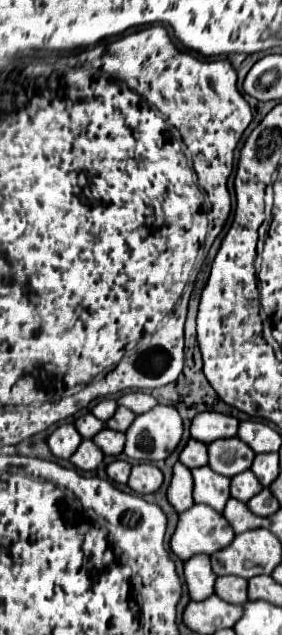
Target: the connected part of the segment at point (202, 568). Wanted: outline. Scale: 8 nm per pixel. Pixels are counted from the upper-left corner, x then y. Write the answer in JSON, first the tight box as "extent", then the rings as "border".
{"extent":[185,556,217,602],"border":[[[193,556],[185,562],[185,582],[189,588],[189,596],[195,602],[207,600],[211,594],[215,594],[215,580],[217,576],[211,570],[209,556]]]}

